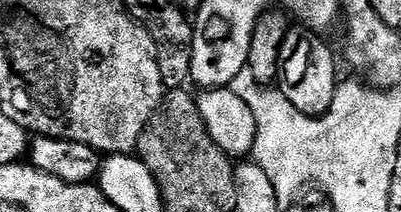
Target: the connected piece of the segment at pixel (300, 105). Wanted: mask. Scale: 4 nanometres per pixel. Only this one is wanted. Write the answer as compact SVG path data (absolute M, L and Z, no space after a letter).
M294 25L282 50L280 90L296 109L308 116L320 116L329 109L340 82L338 67L334 64L334 51L322 39L325 38L319 32L305 25Z

